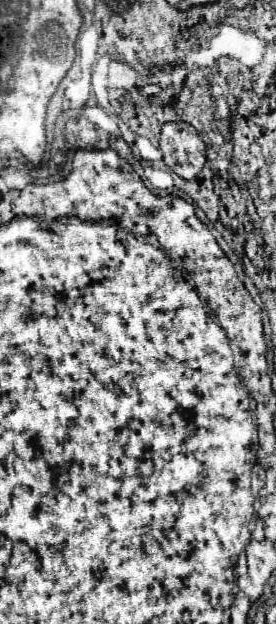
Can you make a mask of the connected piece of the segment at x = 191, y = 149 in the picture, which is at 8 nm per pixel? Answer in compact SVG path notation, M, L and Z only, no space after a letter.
M165 123L159 145L165 165L181 179L193 179L201 173L205 165L205 143L189 123Z

